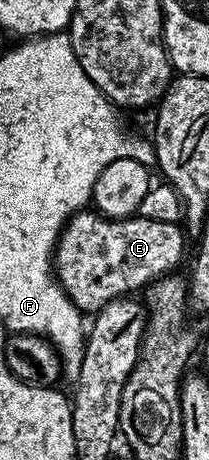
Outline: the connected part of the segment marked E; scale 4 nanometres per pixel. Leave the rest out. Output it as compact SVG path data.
M80 211L73 213L63 227L53 254L53 272L55 280L65 291L65 295L84 314L94 315L104 309L110 301L134 294L134 289L142 290L160 277L168 276L183 261L182 228L173 222L158 222L156 219L138 215L112 219L104 217L98 211Z

